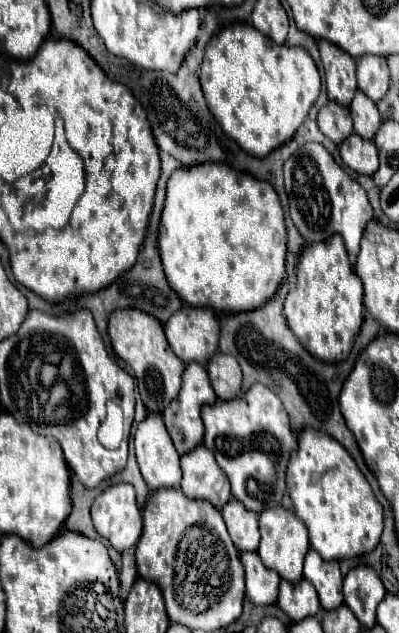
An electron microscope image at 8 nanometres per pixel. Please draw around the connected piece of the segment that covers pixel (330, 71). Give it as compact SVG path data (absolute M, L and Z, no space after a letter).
M318 40L318 50L324 64L328 98L340 106L350 106L356 92L356 60L328 40Z

